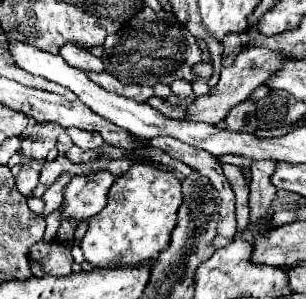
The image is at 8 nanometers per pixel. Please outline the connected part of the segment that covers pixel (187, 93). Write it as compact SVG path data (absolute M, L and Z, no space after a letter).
M185 80L174 81L170 88L179 98L187 98L194 95L191 84Z

